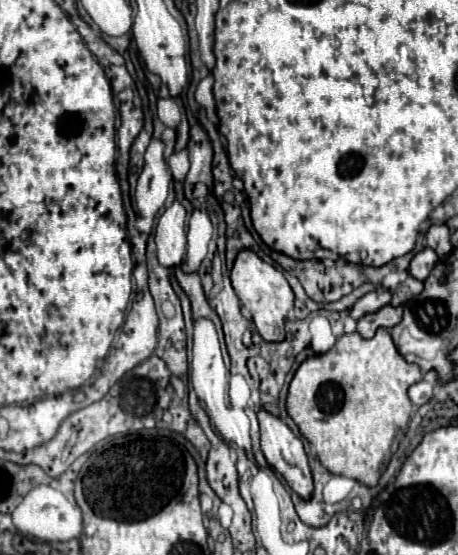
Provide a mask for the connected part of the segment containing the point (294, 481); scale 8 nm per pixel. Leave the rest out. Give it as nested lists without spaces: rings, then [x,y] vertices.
[[[266,410],[258,412],[258,422],[266,462],[286,478],[288,486],[298,496],[308,498],[312,494],[312,474],[302,440],[296,438],[286,422]]]

